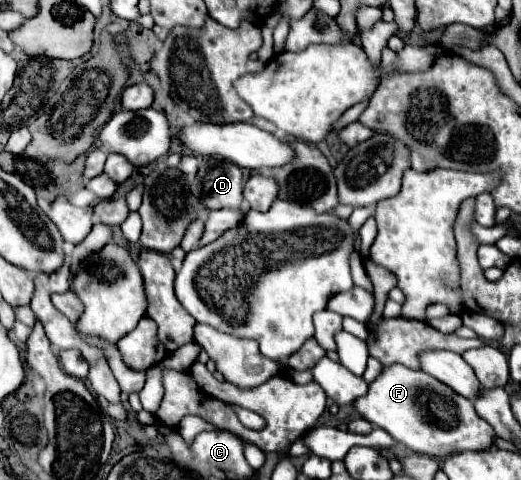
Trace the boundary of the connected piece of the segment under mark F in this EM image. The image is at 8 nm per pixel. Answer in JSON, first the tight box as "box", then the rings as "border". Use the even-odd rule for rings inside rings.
{"box":[353,364,493,456],"border":[[[391,364],[369,384],[369,392],[353,402],[353,408],[373,426],[387,430],[409,450],[429,456],[447,456],[465,450],[487,450],[493,444],[493,428],[475,410],[473,402],[453,392],[423,370]]]}

